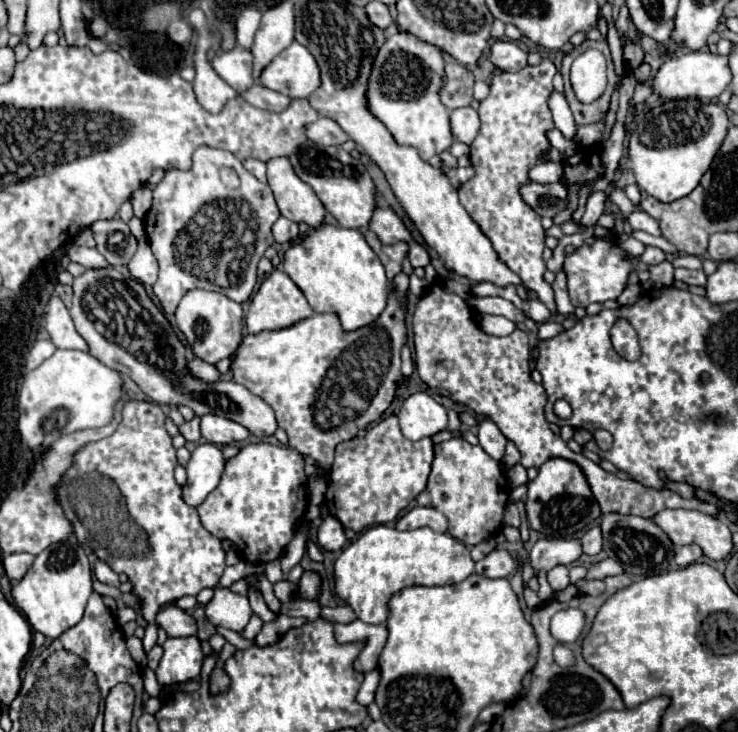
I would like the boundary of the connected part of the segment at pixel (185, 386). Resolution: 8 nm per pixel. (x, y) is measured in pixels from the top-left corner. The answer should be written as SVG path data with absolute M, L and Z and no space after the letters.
M115 268L87 270L73 280L71 316L77 332L89 344L89 354L105 366L127 374L155 402L185 404L197 416L217 414L229 418L259 438L275 434L277 420L273 408L245 386L233 380L201 384L197 378L189 376L185 346L175 336L163 312L151 302L143 284L135 278L125 278Z

